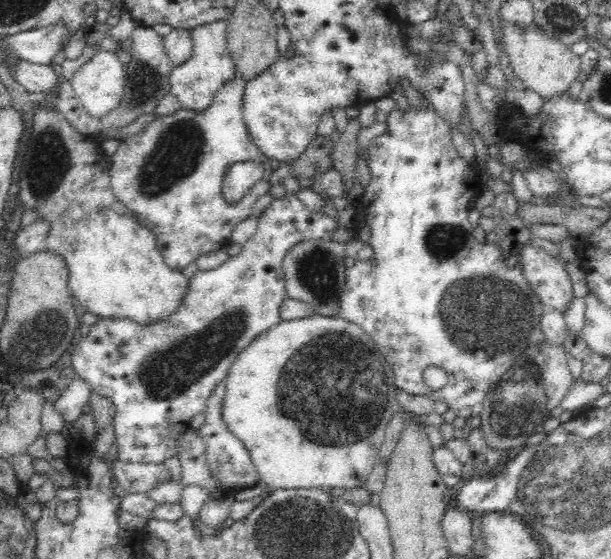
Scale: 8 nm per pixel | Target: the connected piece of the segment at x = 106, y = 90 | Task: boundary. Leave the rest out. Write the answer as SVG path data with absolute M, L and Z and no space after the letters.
M98 51L94 57L80 66L71 77L71 86L75 95L84 106L87 113L95 119L104 119L108 113L112 113L121 104L125 92L126 70L125 59L117 53L110 51Z

